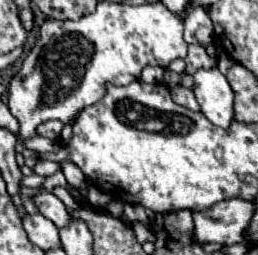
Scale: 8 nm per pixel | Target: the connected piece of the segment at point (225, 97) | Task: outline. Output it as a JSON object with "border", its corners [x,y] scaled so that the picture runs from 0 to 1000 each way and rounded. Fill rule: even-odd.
{"border":[[[845,267],[767,275],[752,290],[752,369],[760,369],[760,392],[775,408],[783,447],[829,494],[853,494],[876,510],[876,494],[891,494],[891,478],[907,471],[907,361],[891,353],[891,322],[876,322],[876,298]]]}

